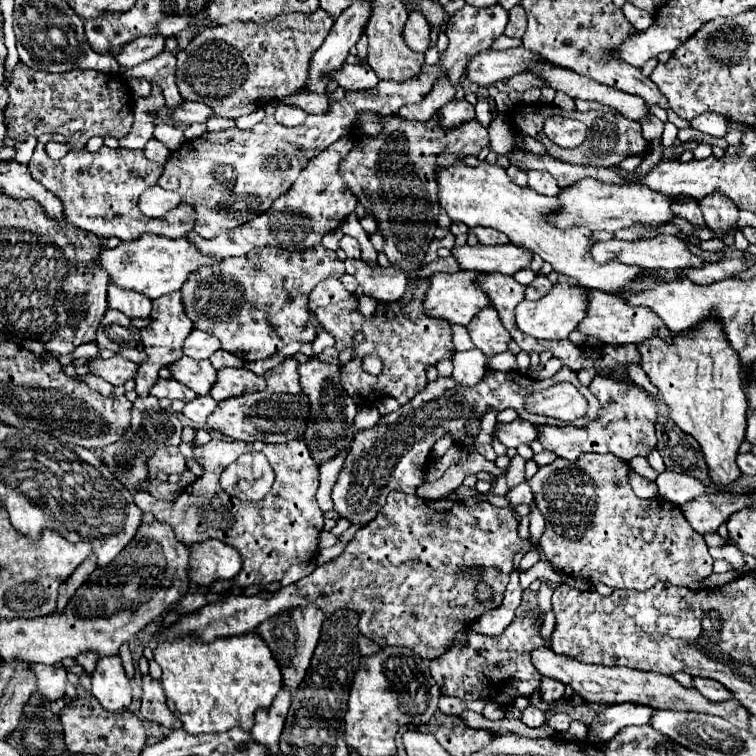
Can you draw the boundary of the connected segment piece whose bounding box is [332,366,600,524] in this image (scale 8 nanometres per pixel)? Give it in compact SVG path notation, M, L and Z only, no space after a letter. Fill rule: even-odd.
M562 366L552 378L546 380L532 380L520 372L486 372L480 384L472 388L464 388L456 384L452 378L438 378L436 382L430 382L420 394L412 398L412 402L404 404L400 410L388 414L388 422L378 422L372 428L358 430L352 448L344 460L344 466L338 474L336 486L332 490L332 500L334 500L334 510L340 512L342 518L348 518L352 524L362 522L368 524L384 506L388 492L398 490L404 494L416 494L416 488L422 484L424 478L424 468L428 462L428 454L434 446L434 442L444 436L444 432L452 432L456 442L462 442L464 438L464 424L468 412L474 408L478 416L482 416L488 408L494 410L504 410L504 408L514 408L520 418L538 424L538 422L548 422L550 425L567 426L570 422L542 416L542 414L530 414L524 406L524 400L538 390L548 390L550 386L556 386L560 382L570 382L578 386L580 394L586 396L588 400L588 414L584 418L574 421L574 426L586 426L588 422L598 418L600 402L598 398L578 382L576 372L568 370Z

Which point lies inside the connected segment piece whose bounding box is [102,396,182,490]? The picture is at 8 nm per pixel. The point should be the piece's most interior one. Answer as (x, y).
(152, 427)

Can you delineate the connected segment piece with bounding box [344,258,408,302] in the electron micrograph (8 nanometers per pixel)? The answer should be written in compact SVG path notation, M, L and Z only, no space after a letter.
M346 260L346 272L352 274L366 296L378 302L396 302L408 284L408 276L400 268L368 268L362 260Z

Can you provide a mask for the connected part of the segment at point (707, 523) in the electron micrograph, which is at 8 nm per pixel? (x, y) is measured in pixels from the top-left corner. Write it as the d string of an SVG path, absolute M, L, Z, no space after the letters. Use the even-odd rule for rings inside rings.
M700 496L692 502L686 502L682 506L686 520L698 534L712 534L718 530L722 522L728 520L728 516L740 508L746 508L746 498L726 500L720 496Z

